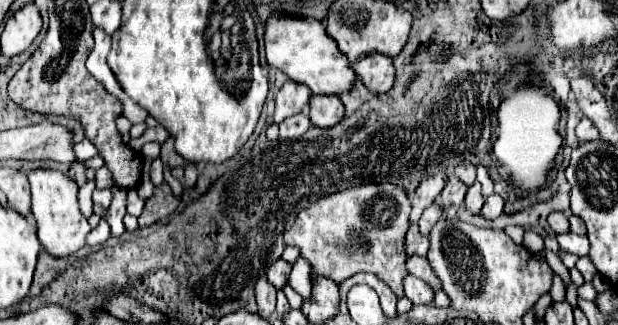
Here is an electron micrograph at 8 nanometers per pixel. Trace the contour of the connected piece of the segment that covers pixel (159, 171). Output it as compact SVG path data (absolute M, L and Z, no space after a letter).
M157 157L153 160L151 168L150 168L150 179L155 187L161 185L164 182L163 176L164 166L160 157Z

